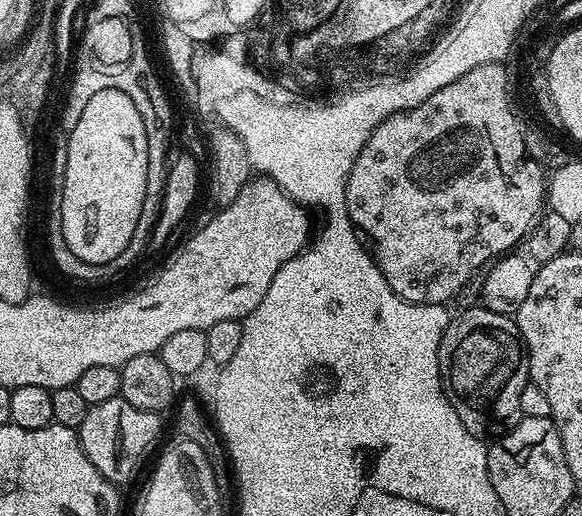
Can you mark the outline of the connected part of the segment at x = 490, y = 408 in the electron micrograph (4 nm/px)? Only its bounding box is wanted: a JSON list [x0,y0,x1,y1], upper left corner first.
[438,308,530,440]

